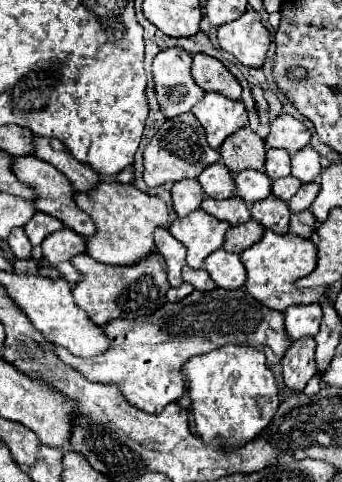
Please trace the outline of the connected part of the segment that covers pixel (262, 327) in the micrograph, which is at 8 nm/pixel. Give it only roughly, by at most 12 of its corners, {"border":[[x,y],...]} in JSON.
{"border":[[244,288],[186,300],[102,330],[98,356],[54,354],[158,414],[186,392],[180,368],[224,344],[290,346],[282,312]]}

